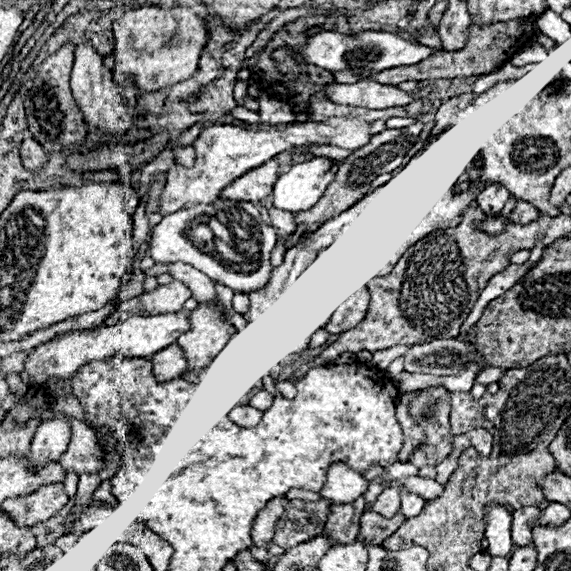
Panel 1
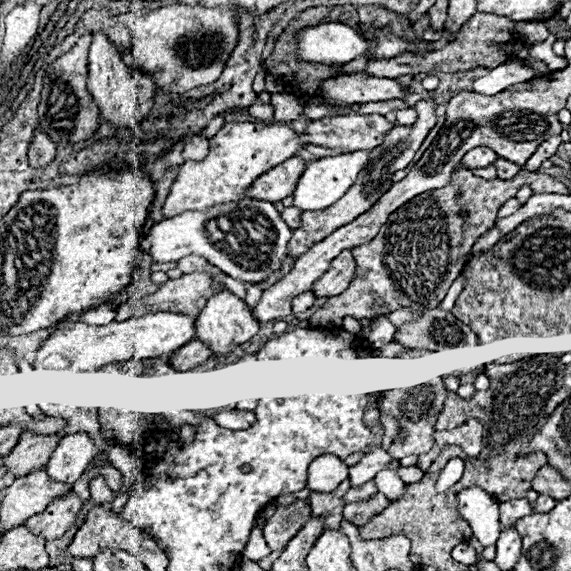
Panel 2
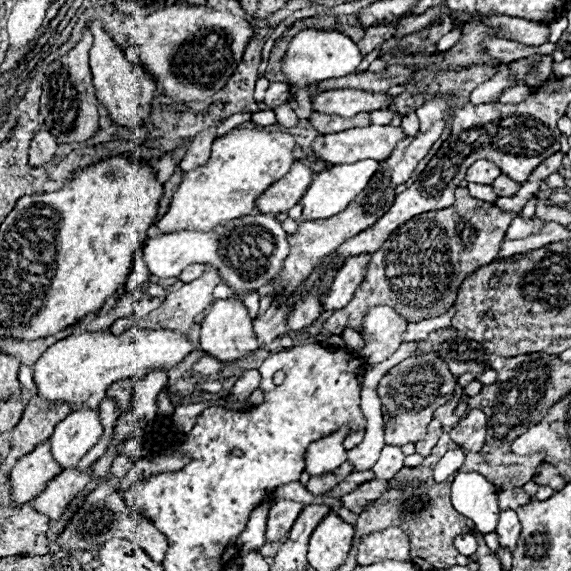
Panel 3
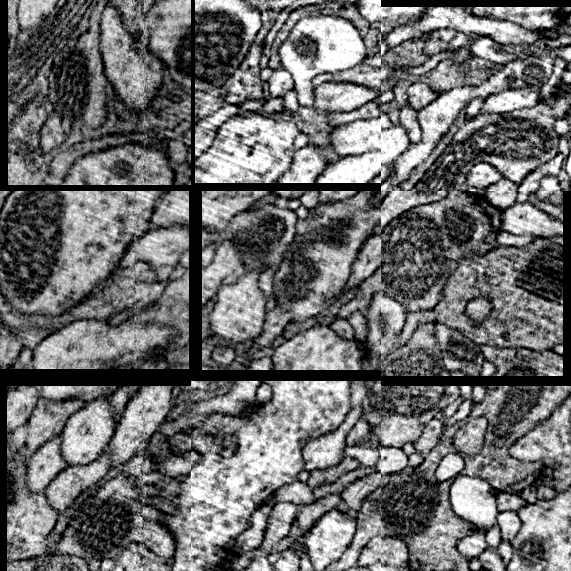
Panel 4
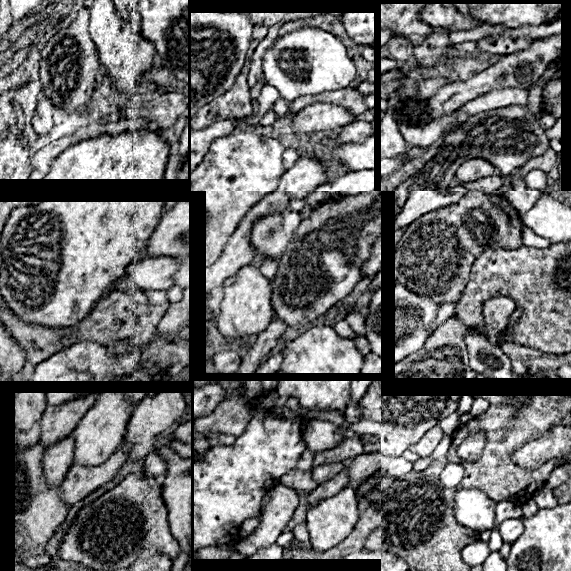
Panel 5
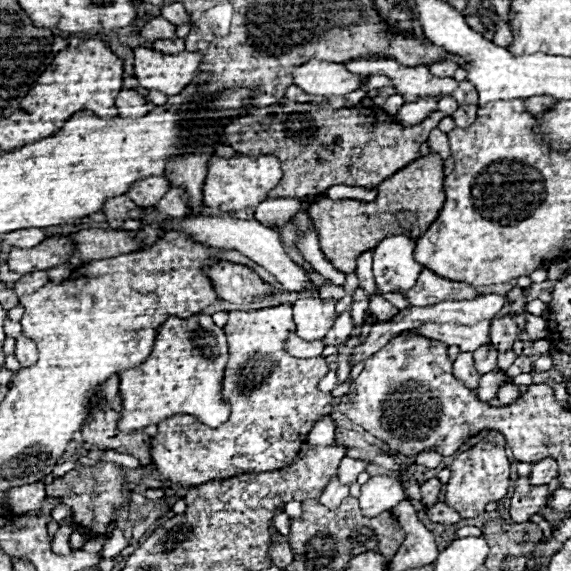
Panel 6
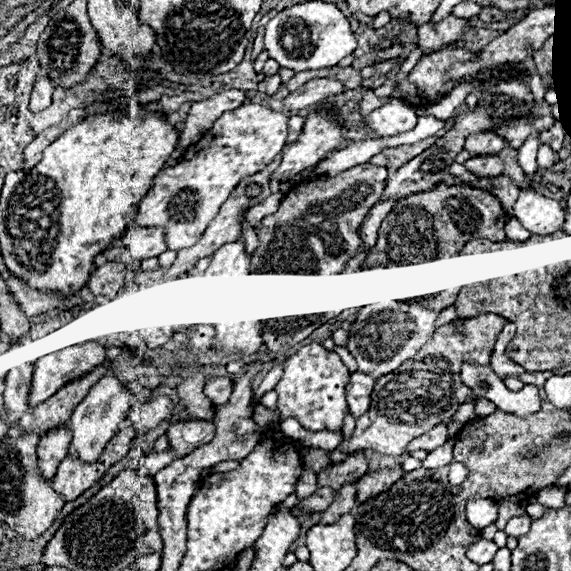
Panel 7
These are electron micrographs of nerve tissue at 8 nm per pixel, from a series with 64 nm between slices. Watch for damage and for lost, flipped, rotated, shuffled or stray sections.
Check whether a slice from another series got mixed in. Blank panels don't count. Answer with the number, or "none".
6

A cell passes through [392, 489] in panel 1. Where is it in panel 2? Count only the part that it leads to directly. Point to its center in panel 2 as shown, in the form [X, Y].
[363, 493]

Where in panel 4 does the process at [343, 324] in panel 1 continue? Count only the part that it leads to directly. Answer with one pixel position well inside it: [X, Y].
[370, 256]

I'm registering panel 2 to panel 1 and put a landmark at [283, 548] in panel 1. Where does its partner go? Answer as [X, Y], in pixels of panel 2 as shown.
[274, 550]

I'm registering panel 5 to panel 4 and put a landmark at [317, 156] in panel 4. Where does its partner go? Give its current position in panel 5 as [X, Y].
[306, 176]

